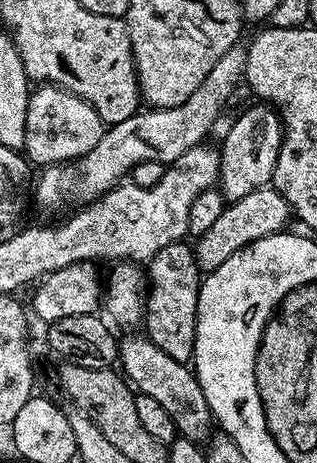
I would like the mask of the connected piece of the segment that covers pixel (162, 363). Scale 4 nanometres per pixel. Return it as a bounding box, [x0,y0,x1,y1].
[119,336,215,442]

